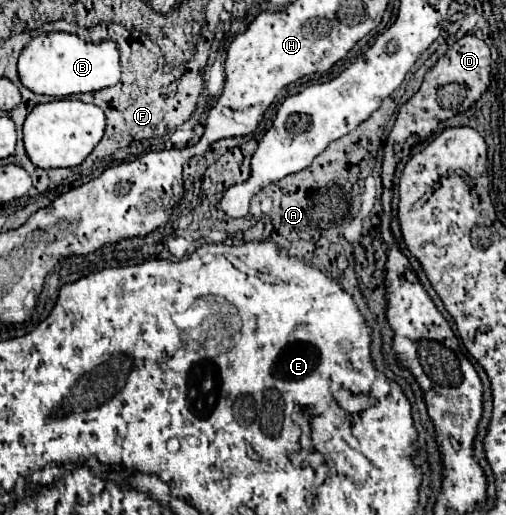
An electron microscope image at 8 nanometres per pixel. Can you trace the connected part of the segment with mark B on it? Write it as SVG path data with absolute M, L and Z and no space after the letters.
M41 33L21 51L17 71L23 87L41 95L63 97L99 91L119 83L119 49L111 41L101 41L101 45L93 45L71 33Z

